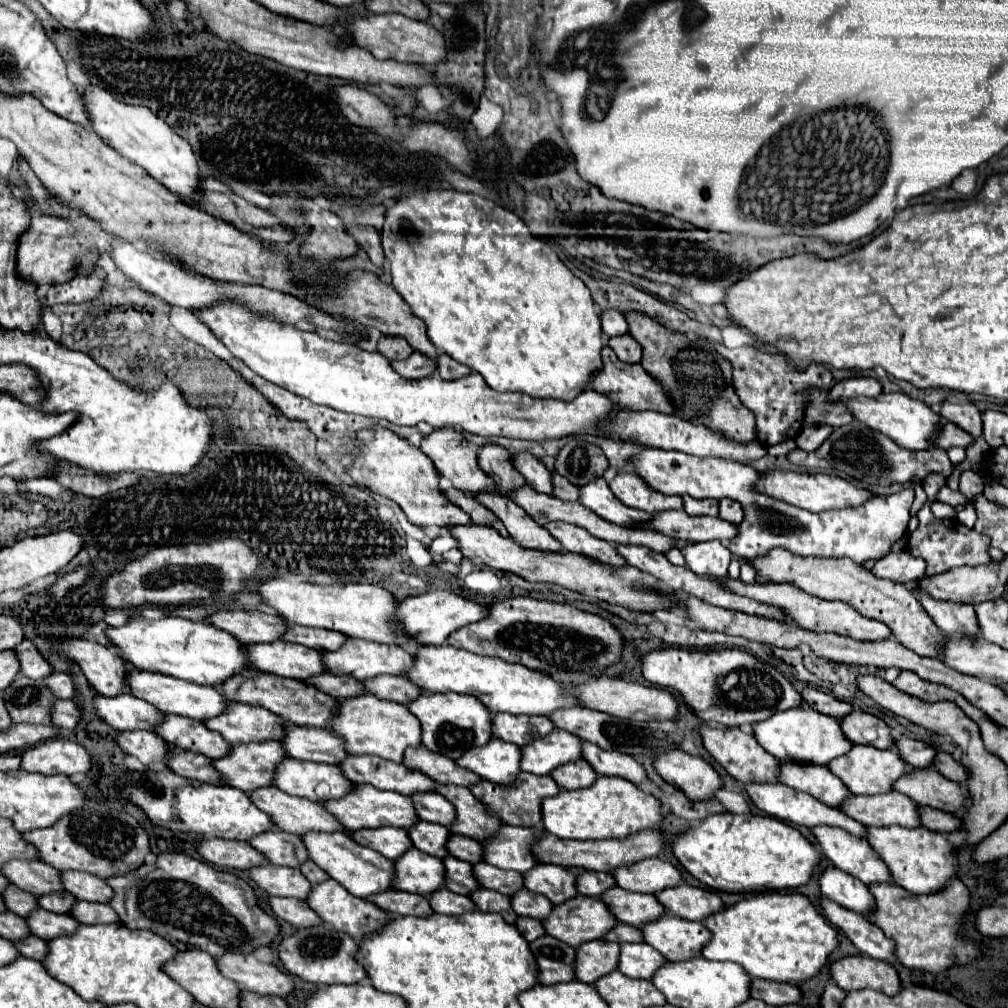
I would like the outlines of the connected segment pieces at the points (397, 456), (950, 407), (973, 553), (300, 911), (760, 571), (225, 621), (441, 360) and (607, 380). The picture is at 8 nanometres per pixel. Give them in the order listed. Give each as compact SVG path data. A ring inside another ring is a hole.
M384 427L374 429L374 443L362 443L362 453L354 459L352 467L348 467L348 473L358 485L396 501L406 513L408 521L418 527L456 527L472 523L472 519L460 507L446 499L438 485L438 471L432 467L432 461L418 447L408 445L404 437Z
M944 401L940 415L946 421L962 427L964 431L968 431L974 437L980 437L982 435L982 411L974 403L956 405L956 403Z
M928 503L920 509L918 513L918 529L912 531L908 535L908 543L906 543L906 551L912 553L914 557L922 557L928 563L926 575L938 575L944 573L952 567L960 567L960 565L982 565L982 563L990 563L992 559L988 557L988 547L990 547L990 539L982 533L978 533L976 529L968 529L962 523L958 523L956 519L938 519L932 515L932 511L928 509Z
M268 897L268 905L274 917L284 919L294 927L312 927L316 923L322 923L320 917L314 911L310 911L310 907L306 907L306 901L290 897Z
M776 547L768 551L766 555L760 555L750 561L750 565L756 569L756 583L792 583L800 587L802 591L816 595L820 599L828 601L844 601L852 603L858 613L870 619L884 621L898 643L912 649L914 653L922 657L938 657L938 649L946 643L944 633L934 625L930 615L924 611L920 601L912 591L906 589L904 583L878 579L872 575L870 569L854 563L848 557L800 557L790 551L784 551L782 547Z
M216 611L206 621L230 633L244 645L276 641L288 629L288 623L284 623L278 615L260 611Z
M440 355L438 357L438 373L442 379L458 379L458 377L470 375L472 369L464 367L462 363L456 363L450 355Z
M606 345L602 349L602 371L596 373L596 377L592 379L592 389L606 395L616 407L628 407L634 411L644 411L644 409L652 409L652 411L660 411L660 413L668 413L674 415L674 407L668 399L668 395L664 393L664 389L660 387L660 383L648 375L648 371L644 371L642 365L628 365L628 363L620 363L620 359L616 357L616 353Z

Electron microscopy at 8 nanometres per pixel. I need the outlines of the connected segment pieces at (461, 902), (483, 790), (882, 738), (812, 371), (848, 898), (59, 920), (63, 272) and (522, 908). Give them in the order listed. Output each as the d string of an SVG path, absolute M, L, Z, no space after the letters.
M438 889L434 895L428 895L430 907L434 913L442 913L442 915L460 915L464 911L474 911L474 903L470 901L470 897L464 895L456 895L448 889Z
M520 773L512 785L496 785L496 783L476 783L468 787L472 795L486 805L490 815L496 815L506 825L520 825L520 827L540 827L542 815L540 815L540 803L544 797L552 797L560 793L558 785L550 775L532 775L532 773Z
M852 709L848 715L840 719L840 727L844 737L850 743L860 743L860 745L872 745L878 749L888 749L892 747L892 737L890 737L890 727L860 709Z
M714 343L714 349L732 365L732 387L740 397L742 405L748 407L756 417L756 439L764 445L776 445L788 439L796 439L804 423L804 405L808 403L806 389L830 389L832 375L828 367L808 367L804 375L796 375L796 371L784 371L784 359L776 359L776 355L764 355L764 351L756 347L740 347L726 349L724 345Z
M828 867L820 879L820 891L840 903L842 907L848 907L860 915L870 915L874 909L874 899L868 891L868 887L864 883L860 883L860 879L854 879L852 875L840 871L838 867Z
M44 909L30 911L30 915L24 921L28 923L30 933L44 941L50 941L60 935L70 935L72 931L76 931L76 919L72 919L70 915L56 915Z
M40 215L32 217L32 225L18 243L18 275L36 285L44 283L64 283L76 275L92 275L102 251L92 243L92 237L86 231L78 231L70 225L68 219Z
M520 889L516 891L516 895L510 897L510 905L516 911L516 915L526 915L526 917L534 917L534 919L546 919L552 911L552 903L548 903L548 899L544 895L532 893L528 889Z

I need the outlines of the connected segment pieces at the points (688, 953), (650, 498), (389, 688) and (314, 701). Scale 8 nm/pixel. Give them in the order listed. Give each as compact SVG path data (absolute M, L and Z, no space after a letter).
M662 913L656 921L646 923L640 931L644 943L660 951L668 961L682 961L700 955L700 949L710 937L710 931L702 923L684 921L670 913Z
M618 473L610 481L610 487L612 493L632 509L642 509L648 513L682 509L682 497L666 497L648 489L648 485L636 473Z
M376 675L372 679L364 679L364 689L366 693L376 695L378 699L386 699L386 701L396 701L396 703L410 703L412 699L416 699L422 691L416 689L416 685L408 683L408 679L400 677L400 675Z
M250 669L244 677L244 671L240 675L232 675L232 679L226 679L222 683L222 695L228 701L238 701L238 703L248 703L248 705L260 705L278 717L292 721L296 725L314 725L314 727L330 727L332 719L332 709L336 705L336 699L330 695L318 693L314 687L304 685L302 681L296 679L286 679L286 677L276 677L270 673L260 673Z

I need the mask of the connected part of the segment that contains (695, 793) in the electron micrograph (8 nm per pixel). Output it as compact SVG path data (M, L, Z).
M680 749L658 753L652 765L666 783L680 789L686 797L694 801L710 799L714 791L722 787L720 775L702 757L688 755Z

